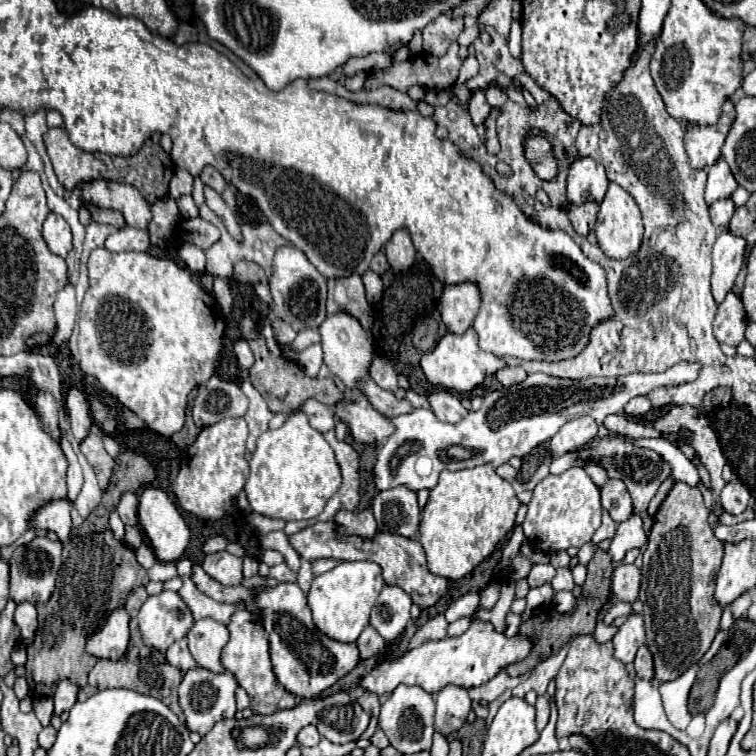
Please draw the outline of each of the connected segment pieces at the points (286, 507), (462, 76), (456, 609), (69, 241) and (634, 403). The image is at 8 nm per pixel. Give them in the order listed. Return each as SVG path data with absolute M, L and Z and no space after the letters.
M295 412L287 418L287 422L281 428L267 430L257 438L257 448L249 462L249 478L245 484L245 492L249 498L249 504L253 512L269 516L269 518L281 518L281 520L311 520L321 514L327 500L339 490L341 486L341 474L339 466L335 462L331 446L325 442L323 434L313 430L307 422L307 416L303 412Z
M469 55L460 69L459 76L456 83L462 84L477 74L479 70L479 63L475 56Z
M467 592L465 596L457 598L445 612L447 622L455 622L463 616L471 616L479 608L479 594L477 592Z
M49 214L45 224L43 224L43 238L49 246L49 250L61 258L65 258L71 248L73 248L73 238L71 238L71 228L69 224L57 216L57 214Z
M635 396L625 406L625 414L629 414L629 416L643 416L649 410L651 410L651 402L649 402L647 396Z

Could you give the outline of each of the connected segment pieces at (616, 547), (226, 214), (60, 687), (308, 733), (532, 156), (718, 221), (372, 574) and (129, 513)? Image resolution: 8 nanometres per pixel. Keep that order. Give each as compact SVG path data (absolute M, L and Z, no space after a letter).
M633 512L629 520L617 524L617 534L611 540L609 556L611 556L611 560L621 562L623 556L631 548L639 548L639 546L645 546L645 544L647 544L647 534L643 530L643 518L637 512Z
M205 186L205 204L223 220L223 224L225 224L225 228L229 230L231 236L241 238L241 230L239 230L239 224L237 224L233 212L229 210L229 206L227 206L225 200L221 198L221 194L217 194L217 192L215 192L213 188L209 188L209 186Z
M61 680L57 684L57 690L53 694L53 702L55 702L55 714L61 716L65 710L69 710L75 700L77 700L77 692L79 692L79 686L75 686L73 682L69 680Z
M305 726L305 728L299 732L299 736L297 736L297 742L299 742L301 746L317 746L319 740L321 740L321 736L319 736L319 732L317 732L315 726Z
M531 128L523 146L525 146L525 158L533 166L535 174L541 180L555 180L557 178L557 158L553 154L553 146L547 138L547 132L539 128Z
M727 198L727 200L719 200L719 202L713 202L713 204L709 206L711 222L713 222L713 226L717 226L717 228L725 226L725 224L729 222L729 218L733 216L733 212L735 212L735 208L733 208L731 198Z
M341 562L333 570L315 576L307 594L315 626L337 642L355 642L369 624L369 612L383 588L381 568L375 562Z
M125 492L119 500L119 506L117 506L117 512L123 520L123 524L129 524L129 526L137 526L137 504L139 504L139 498L135 492Z

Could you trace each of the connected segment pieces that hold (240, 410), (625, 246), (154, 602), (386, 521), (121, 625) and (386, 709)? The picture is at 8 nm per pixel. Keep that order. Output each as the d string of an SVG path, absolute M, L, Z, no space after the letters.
M211 376L205 384L199 386L197 398L193 400L191 416L195 426L205 428L231 416L243 416L247 404L247 396L239 390L235 382Z
M609 184L609 190L607 190L607 194L601 202L601 210L597 214L595 234L597 234L597 242L599 242L601 250L609 258L623 260L623 258L629 258L631 254L635 254L639 250L641 238L643 238L641 212L639 212L639 206L633 200L633 196L627 194L619 184Z
M177 592L149 596L139 610L139 630L143 642L165 652L175 640L183 638L193 626L193 618Z
M399 486L387 492L379 492L373 498L373 514L381 532L413 538L419 530L419 506L417 494Z
M117 608L107 618L105 626L93 634L87 642L87 652L97 658L119 660L129 644L129 614L125 608Z
M397 686L389 700L381 706L379 714L379 728L387 734L393 748L401 754L415 754L421 750L431 750L431 736L433 736L433 716L435 716L435 700L419 686Z

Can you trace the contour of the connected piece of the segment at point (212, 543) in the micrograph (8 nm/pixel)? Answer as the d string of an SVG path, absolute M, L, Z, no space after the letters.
M213 536L213 538L209 538L207 542L205 542L205 546L203 546L203 552L205 554L209 554L209 552L219 552L219 550L223 550L225 546L227 546L227 538L225 536Z

